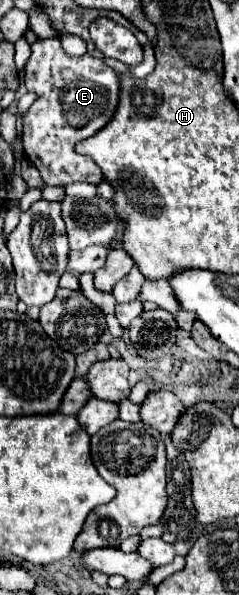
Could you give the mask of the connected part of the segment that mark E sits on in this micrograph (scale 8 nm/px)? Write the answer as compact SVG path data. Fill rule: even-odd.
M57 37L39 39L31 45L31 51L23 69L23 81L27 91L35 91L39 99L23 115L25 155L49 187L67 187L79 181L99 185L103 173L89 157L75 153L75 143L101 131L115 115L119 105L119 75L89 53L81 57L67 55Z

